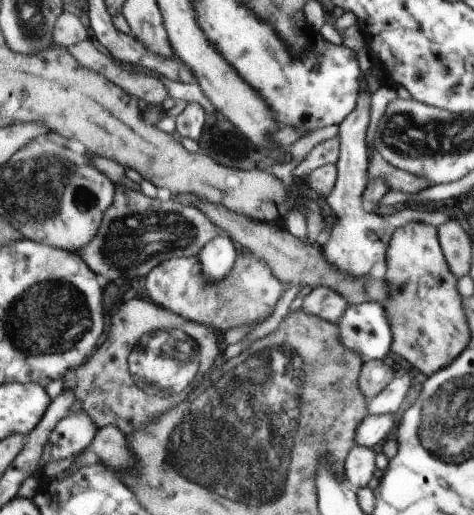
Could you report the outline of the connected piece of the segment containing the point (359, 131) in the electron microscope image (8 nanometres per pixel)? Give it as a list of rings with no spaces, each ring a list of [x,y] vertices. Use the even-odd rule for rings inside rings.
[[[363,75],[358,77],[358,81],[361,89],[358,91],[357,103],[353,111],[338,125],[338,158],[334,163],[336,180],[331,191],[325,197],[321,197],[321,202],[323,205],[327,205],[327,209],[331,209],[335,213],[337,221],[331,229],[331,237],[327,241],[321,241],[323,245],[319,249],[319,255],[323,255],[323,259],[331,267],[354,278],[367,275],[369,269],[375,263],[386,259],[389,240],[392,239],[392,233],[398,227],[409,222],[425,222],[436,228],[447,218],[452,217],[451,214],[445,215],[445,211],[441,211],[441,209],[431,211],[431,209],[425,209],[425,207],[413,207],[413,209],[407,207],[407,209],[401,209],[401,211],[391,213],[391,215],[379,215],[375,211],[363,210],[361,206],[362,193],[368,175],[368,149],[365,142],[367,131],[365,129],[367,129],[367,123],[369,123],[369,98],[372,93]]]

